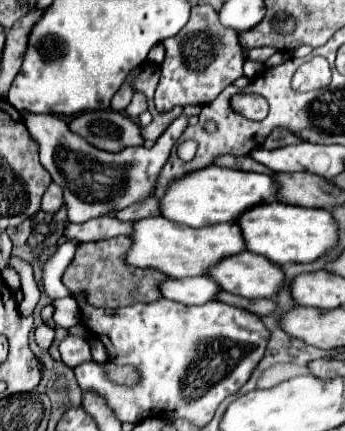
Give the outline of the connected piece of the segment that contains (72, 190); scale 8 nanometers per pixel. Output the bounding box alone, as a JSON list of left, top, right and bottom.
[23,106,201,222]

